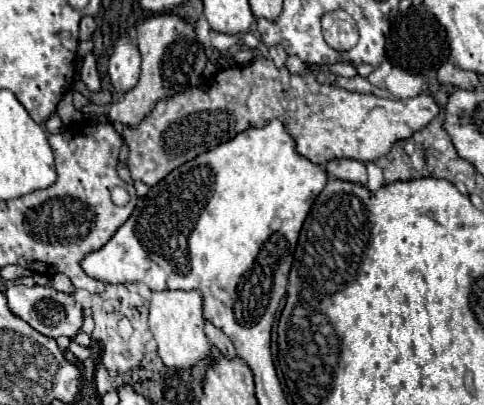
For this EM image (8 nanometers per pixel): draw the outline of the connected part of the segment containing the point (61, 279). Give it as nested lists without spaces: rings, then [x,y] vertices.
[[[58,273],[58,275],[54,275],[50,279],[50,287],[58,289],[62,293],[74,293],[74,285],[70,283],[70,277],[68,275],[62,275],[62,273]]]

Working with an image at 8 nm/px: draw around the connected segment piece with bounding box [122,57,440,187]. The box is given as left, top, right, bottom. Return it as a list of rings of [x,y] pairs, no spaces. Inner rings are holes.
[[[258,57],[250,65],[218,71],[208,89],[192,87],[170,99],[160,99],[154,111],[136,127],[124,127],[122,137],[130,149],[128,169],[132,179],[152,187],[182,163],[218,147],[238,131],[262,127],[276,117],[284,121],[302,157],[326,165],[330,159],[342,157],[376,161],[396,141],[422,131],[438,113],[438,101],[426,91],[410,99],[382,99],[370,93],[346,91],[336,83],[320,85],[312,71],[294,75],[286,67],[276,67],[272,59]]]

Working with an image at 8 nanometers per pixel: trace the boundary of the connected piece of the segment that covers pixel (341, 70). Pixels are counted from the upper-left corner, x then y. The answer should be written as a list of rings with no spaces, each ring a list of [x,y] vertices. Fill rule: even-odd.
[[[334,63],[334,65],[330,65],[328,69],[330,69],[330,73],[334,73],[336,77],[338,77],[338,75],[342,75],[342,77],[354,77],[354,75],[356,75],[354,65],[350,65],[350,63]]]

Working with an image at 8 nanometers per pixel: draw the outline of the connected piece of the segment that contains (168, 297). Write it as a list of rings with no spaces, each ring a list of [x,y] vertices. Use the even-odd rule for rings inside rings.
[[[154,291],[150,301],[150,329],[158,343],[158,355],[168,369],[190,369],[210,353],[204,335],[202,295],[198,291]]]

